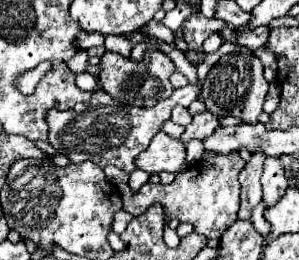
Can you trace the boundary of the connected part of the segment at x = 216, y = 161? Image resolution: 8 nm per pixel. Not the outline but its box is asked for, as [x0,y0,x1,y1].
[105,152,245,239]

